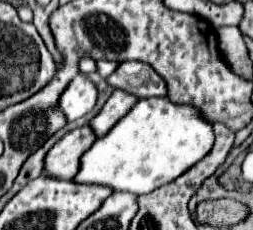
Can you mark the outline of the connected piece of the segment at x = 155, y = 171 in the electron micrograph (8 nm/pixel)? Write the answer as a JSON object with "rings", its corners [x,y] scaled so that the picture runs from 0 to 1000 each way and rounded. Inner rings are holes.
{"rings":[[[557,426],[502,504],[320,687],[312,757],[289,774],[312,800],[407,800],[455,835],[581,843],[644,800],[684,791],[842,643],[842,539],[802,513],[794,478],[747,452],[684,452],[668,426]]]}

